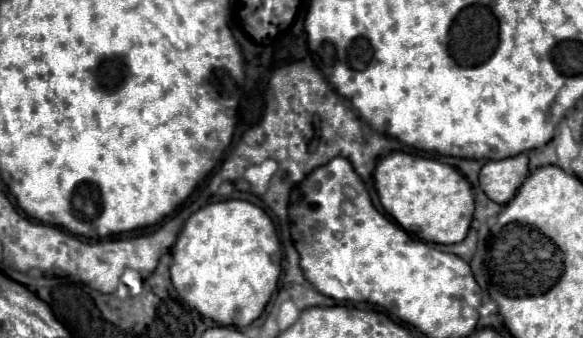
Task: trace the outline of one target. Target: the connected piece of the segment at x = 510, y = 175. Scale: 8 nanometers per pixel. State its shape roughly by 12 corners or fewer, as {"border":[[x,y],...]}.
{"border":[[527,156],[489,160],[479,184],[507,204],[527,174]]}

